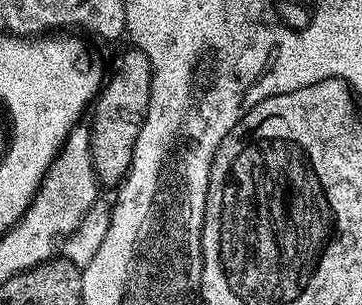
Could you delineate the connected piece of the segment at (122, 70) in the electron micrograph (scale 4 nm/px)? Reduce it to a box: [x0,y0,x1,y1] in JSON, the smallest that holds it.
[90,48,152,187]

